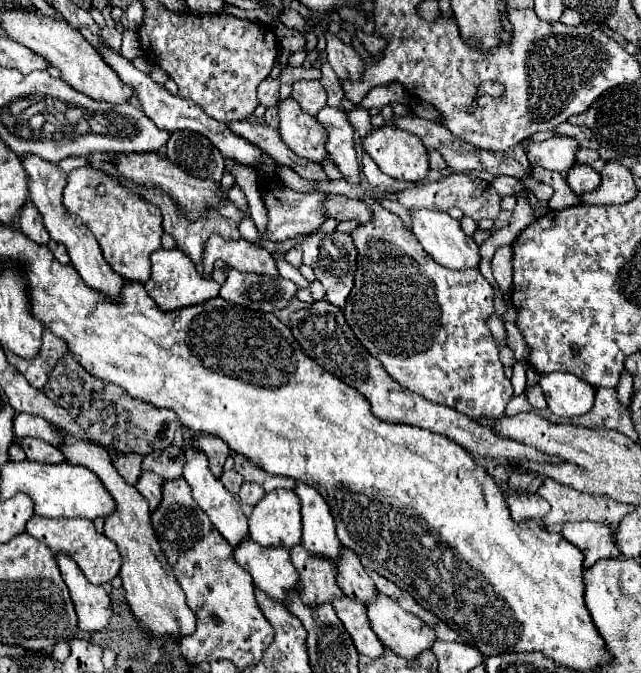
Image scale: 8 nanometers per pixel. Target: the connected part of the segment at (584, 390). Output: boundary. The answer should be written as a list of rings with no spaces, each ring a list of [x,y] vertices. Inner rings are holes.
[[[552,372],[540,376],[540,388],[548,408],[560,418],[586,414],[594,404],[594,388],[568,372]]]

